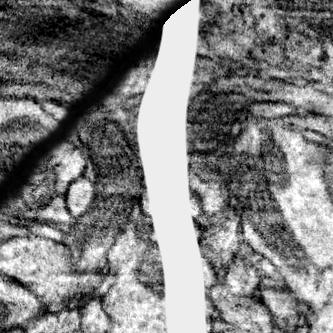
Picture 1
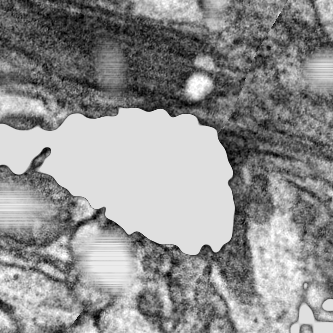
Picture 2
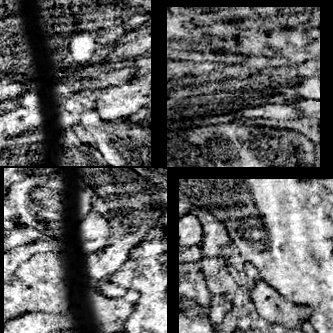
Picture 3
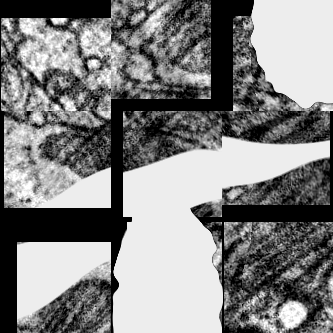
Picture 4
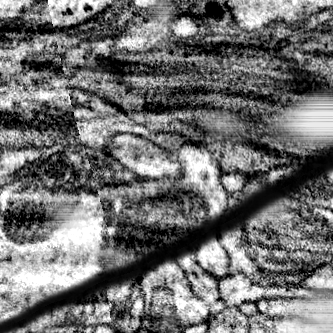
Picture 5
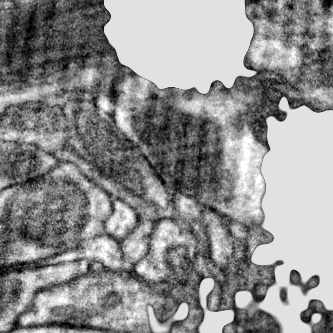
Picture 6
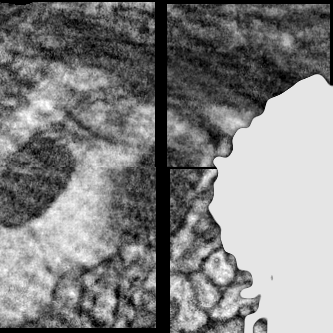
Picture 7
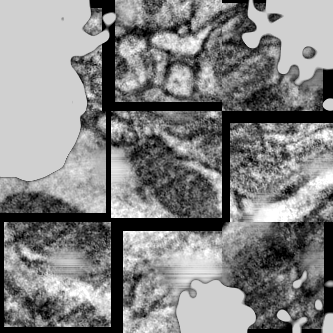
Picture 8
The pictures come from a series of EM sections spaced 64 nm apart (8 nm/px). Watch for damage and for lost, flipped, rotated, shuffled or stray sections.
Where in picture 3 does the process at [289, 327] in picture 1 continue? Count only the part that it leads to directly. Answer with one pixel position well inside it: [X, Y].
[279, 309]

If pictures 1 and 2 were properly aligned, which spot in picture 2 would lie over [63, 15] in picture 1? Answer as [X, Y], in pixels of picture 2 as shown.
[82, 23]

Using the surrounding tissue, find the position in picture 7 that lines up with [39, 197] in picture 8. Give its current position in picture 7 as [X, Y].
[36, 212]

